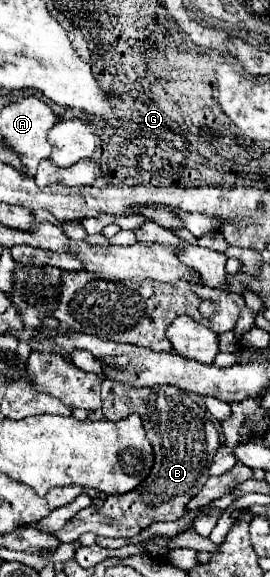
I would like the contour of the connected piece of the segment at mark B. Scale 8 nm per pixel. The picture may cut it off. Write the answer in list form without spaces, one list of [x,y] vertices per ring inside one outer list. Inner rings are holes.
[[[114,385],[112,389],[106,391],[104,397],[114,405],[108,409],[116,411],[118,417],[128,417],[132,413],[142,417],[146,437],[150,439],[152,449],[154,449],[154,465],[152,465],[150,475],[136,489],[122,493],[122,495],[108,495],[106,503],[102,507],[86,507],[82,511],[78,511],[60,531],[54,533],[62,543],[76,541],[86,531],[92,531],[92,533],[104,535],[104,537],[136,537],[144,527],[148,527],[156,521],[178,521],[186,513],[186,501],[190,501],[190,497],[194,497],[192,491],[202,481],[202,477],[208,475],[210,461],[214,459],[214,455],[220,447],[218,429],[214,427],[212,419],[208,417],[204,405],[196,403],[188,393],[182,393],[180,389],[174,389],[170,385],[154,385],[154,387],[142,387],[142,389]]]

